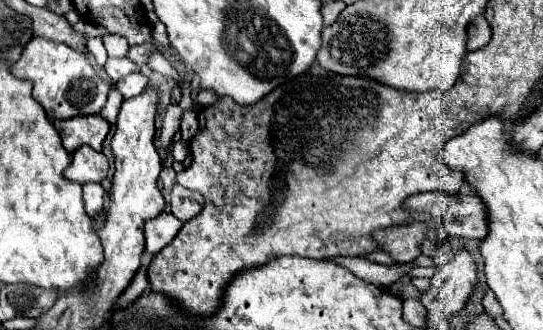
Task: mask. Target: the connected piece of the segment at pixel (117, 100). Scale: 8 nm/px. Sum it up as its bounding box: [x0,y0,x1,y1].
[101,88,123,124]

